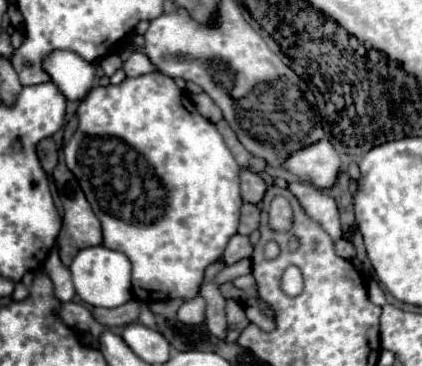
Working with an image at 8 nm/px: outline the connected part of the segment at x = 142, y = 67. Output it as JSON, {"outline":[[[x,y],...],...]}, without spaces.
{"outline":[[[133,51],[131,57],[123,63],[123,69],[125,69],[127,77],[139,77],[139,75],[157,71],[155,65],[149,61],[149,57],[145,53],[141,53],[141,51]]]}

